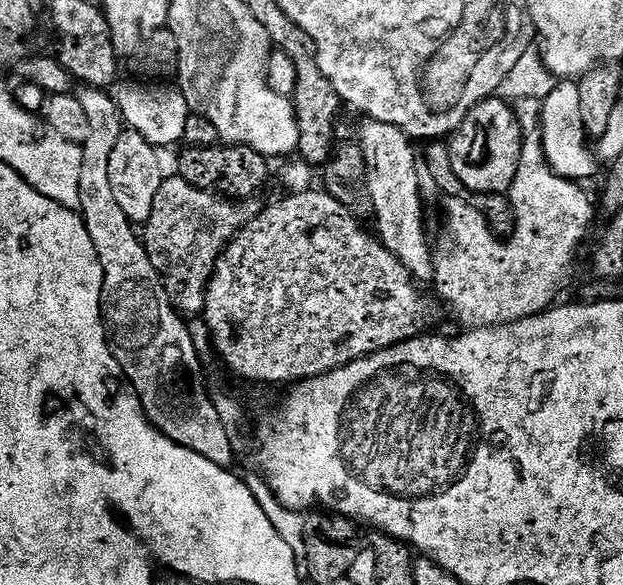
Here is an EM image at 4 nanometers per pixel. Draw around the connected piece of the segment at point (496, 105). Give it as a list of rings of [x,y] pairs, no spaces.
[[[493,95],[487,101],[477,101],[464,116],[459,129],[451,134],[454,173],[470,192],[507,194],[508,188],[515,183],[523,147],[520,120],[509,102]]]

